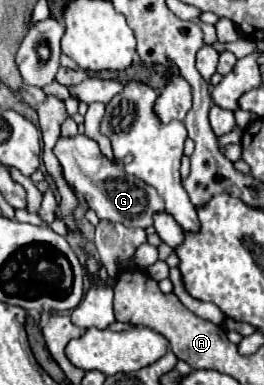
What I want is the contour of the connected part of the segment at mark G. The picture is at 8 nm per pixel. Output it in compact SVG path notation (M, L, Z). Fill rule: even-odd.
M77 134L75 138L59 138L55 156L65 170L65 178L87 198L89 208L95 210L101 220L147 228L153 224L153 216L163 212L163 200L157 190L143 180L125 174L121 162L109 162L105 156L101 156L99 146L85 134Z

